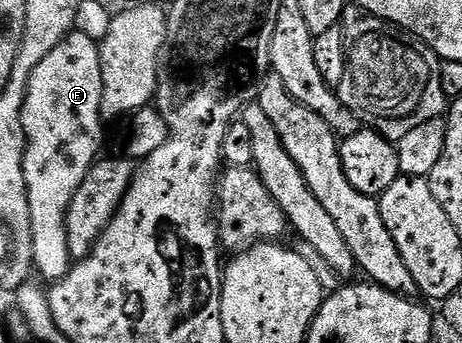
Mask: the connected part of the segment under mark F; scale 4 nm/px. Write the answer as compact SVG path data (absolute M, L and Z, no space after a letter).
M71 31L36 65L26 83L26 100L22 110L22 128L26 138L26 152L22 162L24 185L30 214L30 233L28 254L33 270L39 271L46 281L62 279L70 271L72 260L68 253L66 233L66 213L68 205L80 181L89 173L99 158L102 147L102 66L100 65L99 44L84 33Z

